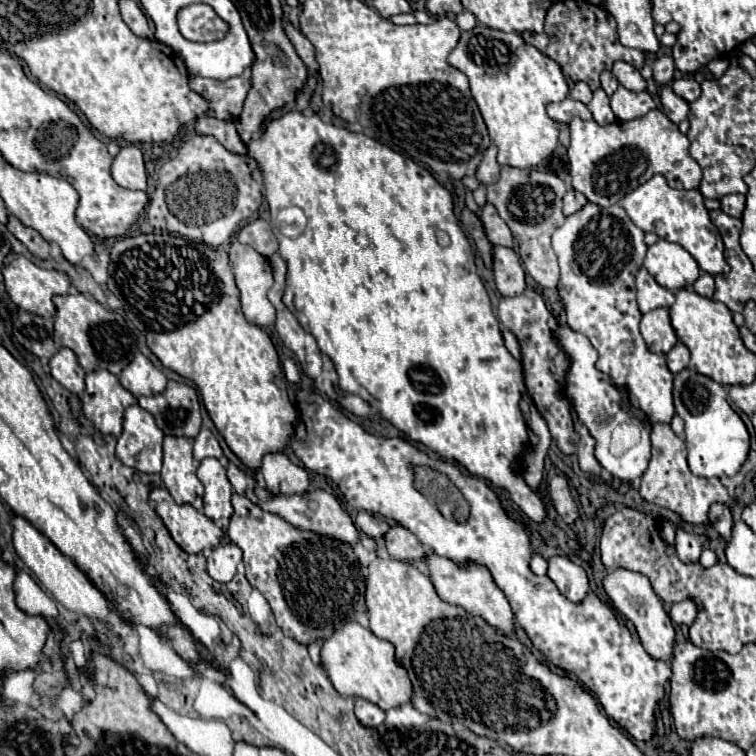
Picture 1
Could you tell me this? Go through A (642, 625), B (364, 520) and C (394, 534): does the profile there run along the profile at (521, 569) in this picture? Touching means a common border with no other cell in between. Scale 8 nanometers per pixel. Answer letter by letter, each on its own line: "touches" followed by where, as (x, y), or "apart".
A: touches (646, 651)
B: touches (373, 513)
C: touches (415, 536)

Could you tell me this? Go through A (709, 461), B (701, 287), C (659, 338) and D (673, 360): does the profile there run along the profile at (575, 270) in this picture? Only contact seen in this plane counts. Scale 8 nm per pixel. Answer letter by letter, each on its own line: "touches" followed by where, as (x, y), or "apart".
A: touches (672, 397)
B: apart
C: touches (644, 339)
D: touches (667, 366)

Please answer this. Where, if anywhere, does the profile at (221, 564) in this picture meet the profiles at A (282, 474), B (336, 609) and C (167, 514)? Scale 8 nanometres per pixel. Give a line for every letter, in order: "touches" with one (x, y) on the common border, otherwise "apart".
A: apart
B: touches (238, 546)
C: touches (214, 545)

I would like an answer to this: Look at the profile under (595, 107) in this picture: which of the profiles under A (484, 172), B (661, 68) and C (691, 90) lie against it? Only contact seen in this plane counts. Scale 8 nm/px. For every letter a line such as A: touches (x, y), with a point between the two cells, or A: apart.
A: apart
B: apart
C: apart

